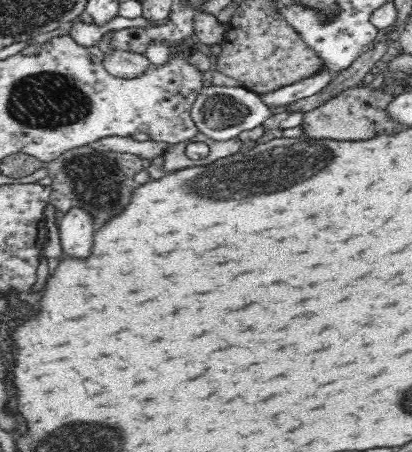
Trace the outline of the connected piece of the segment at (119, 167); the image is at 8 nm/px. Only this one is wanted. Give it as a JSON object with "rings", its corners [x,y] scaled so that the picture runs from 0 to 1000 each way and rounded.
{"rings":[[[214,323],[158,334],[138,350],[138,365],[119,358],[112,365],[131,369],[126,387],[119,387],[126,394],[119,449],[131,454],[143,478],[165,471],[170,460],[206,462],[228,482],[228,507],[238,507],[316,449],[323,423],[335,412],[325,403],[325,387],[350,374],[345,350],[296,334],[233,334]]]}

